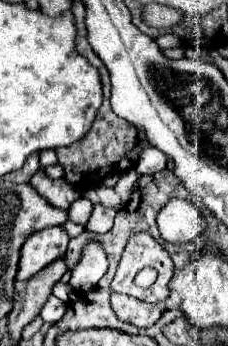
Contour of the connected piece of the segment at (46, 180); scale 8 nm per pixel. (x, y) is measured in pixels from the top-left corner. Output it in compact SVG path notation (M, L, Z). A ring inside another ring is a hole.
M37 170L37 172L31 176L31 184L33 184L43 196L47 196L47 200L49 200L51 204L55 204L57 208L63 208L63 210L67 210L69 204L81 196L81 190L75 188L75 186L71 186L65 178L51 180L43 170Z

